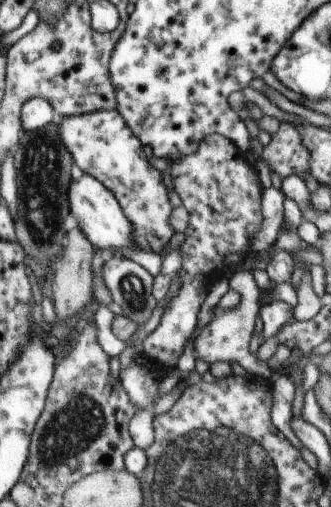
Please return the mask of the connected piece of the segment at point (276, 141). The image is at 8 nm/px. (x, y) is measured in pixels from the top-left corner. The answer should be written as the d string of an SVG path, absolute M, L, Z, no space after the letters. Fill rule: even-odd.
M281 122L278 130L271 134L270 142L262 149L259 158L281 180L292 174L304 180L308 176L312 156L302 144L301 133L294 124Z

